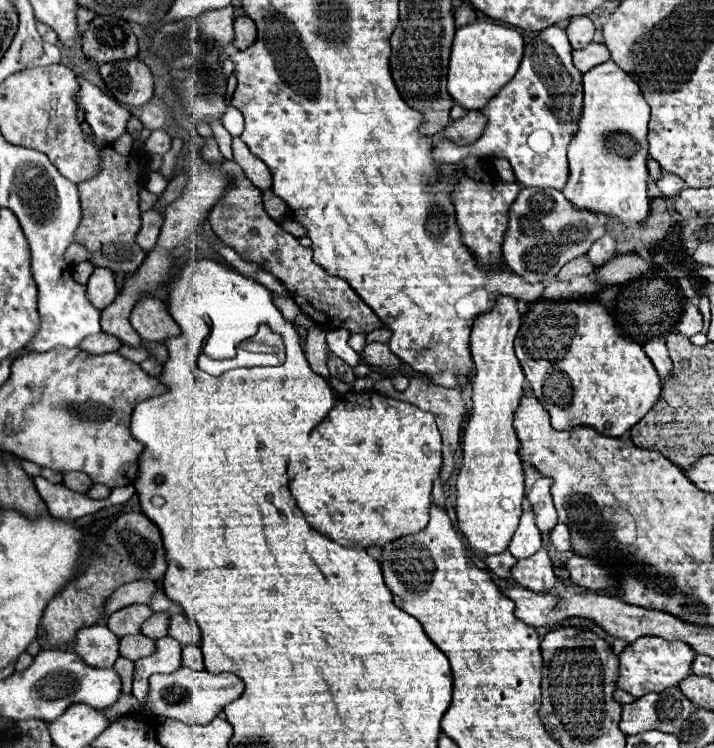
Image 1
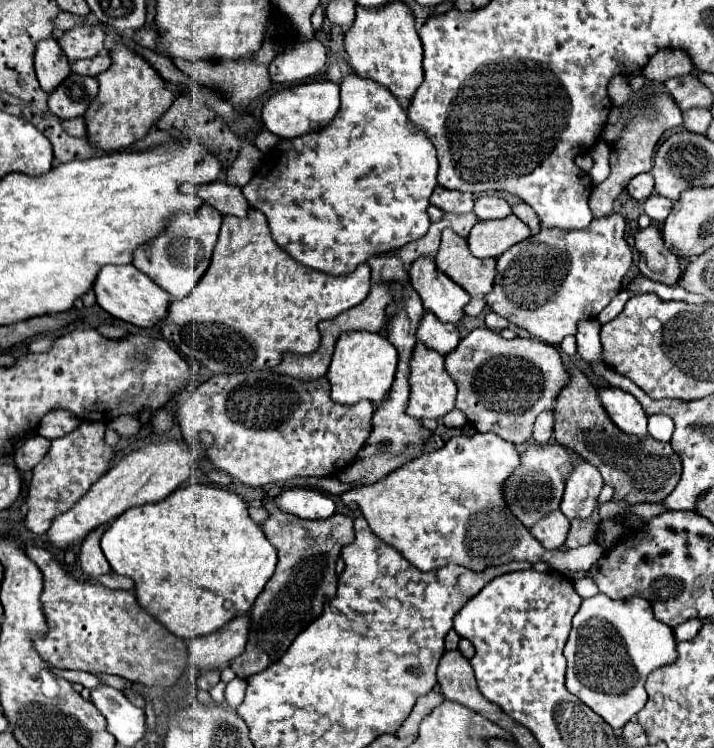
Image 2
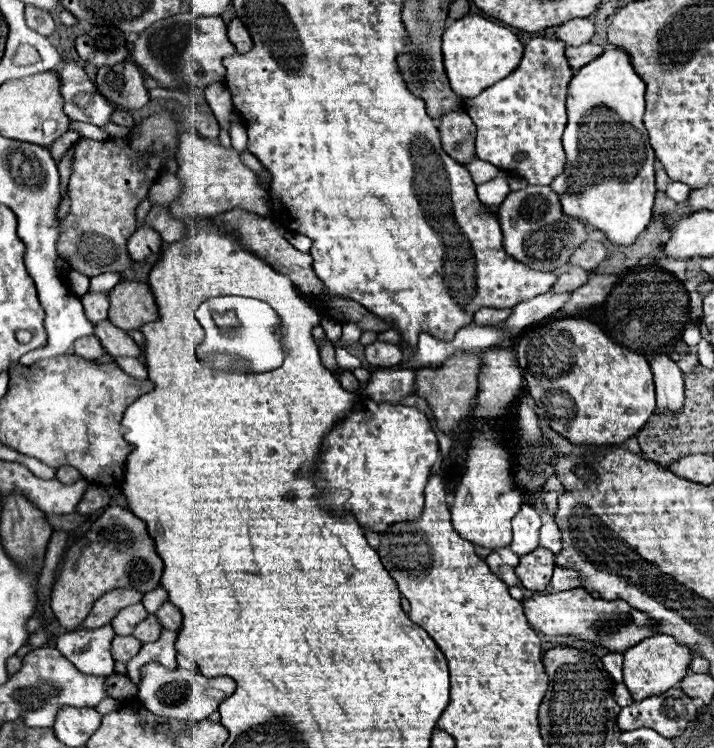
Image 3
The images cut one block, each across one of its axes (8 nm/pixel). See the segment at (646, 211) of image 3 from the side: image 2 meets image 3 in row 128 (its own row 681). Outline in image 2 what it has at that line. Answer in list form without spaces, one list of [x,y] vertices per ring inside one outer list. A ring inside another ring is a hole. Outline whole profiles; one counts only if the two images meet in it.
[[[596,594],[592,598],[586,598],[580,610],[576,612],[568,642],[564,646],[564,656],[568,660],[566,690],[578,696],[588,708],[592,708],[598,716],[602,716],[612,728],[622,728],[644,708],[648,700],[644,690],[646,676],[658,666],[672,664],[678,658],[678,652],[676,652],[676,638],[672,628],[654,618],[650,602],[646,602],[644,598],[612,600],[604,594]]]

